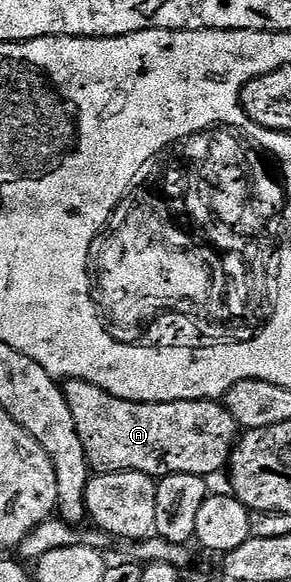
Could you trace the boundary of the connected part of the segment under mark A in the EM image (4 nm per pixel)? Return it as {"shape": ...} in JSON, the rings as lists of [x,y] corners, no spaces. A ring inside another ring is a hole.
{"shape":[[[66,380],[63,384],[67,404],[75,417],[83,450],[87,450],[90,469],[94,473],[142,472],[154,478],[175,474],[195,474],[213,478],[217,471],[228,465],[233,446],[239,439],[235,418],[225,409],[224,403],[215,400],[184,400],[166,404],[132,404],[107,394],[99,386],[86,380]]]}

